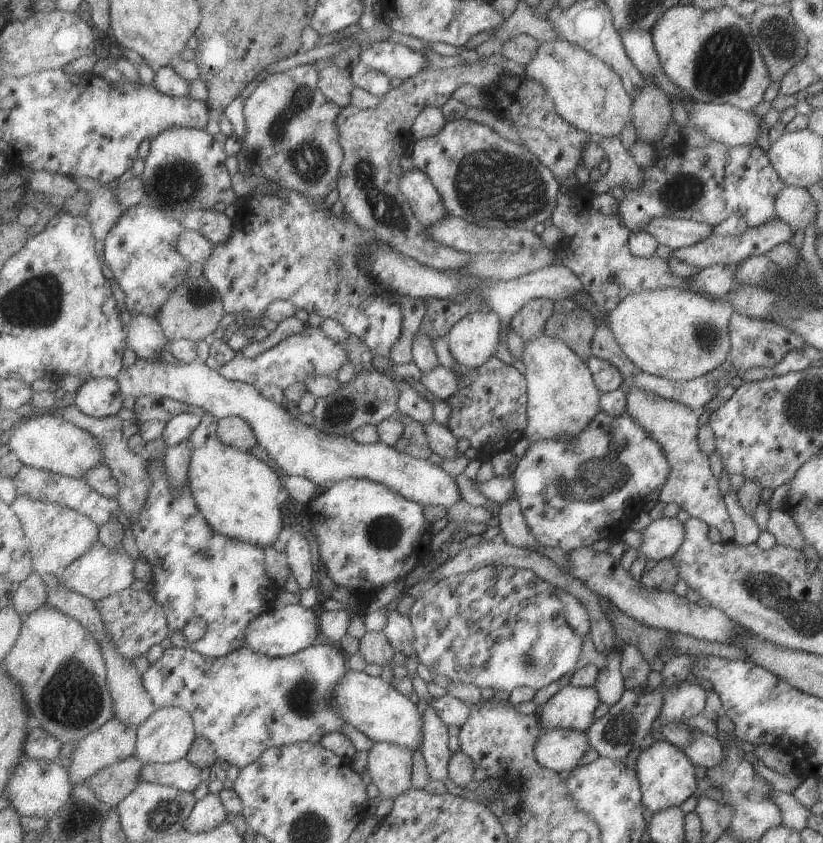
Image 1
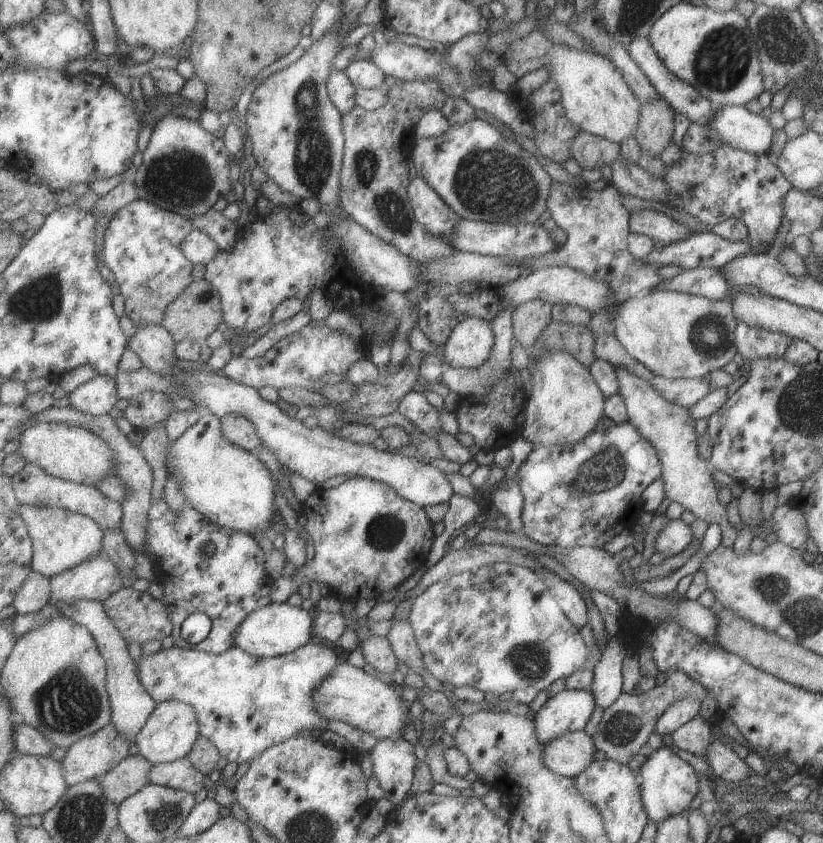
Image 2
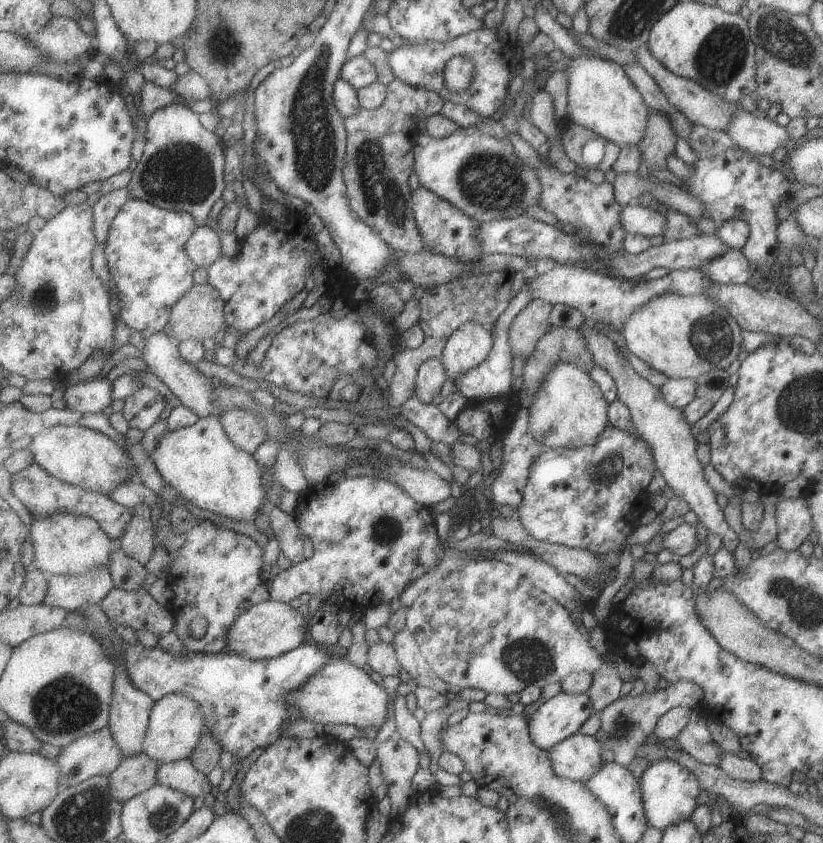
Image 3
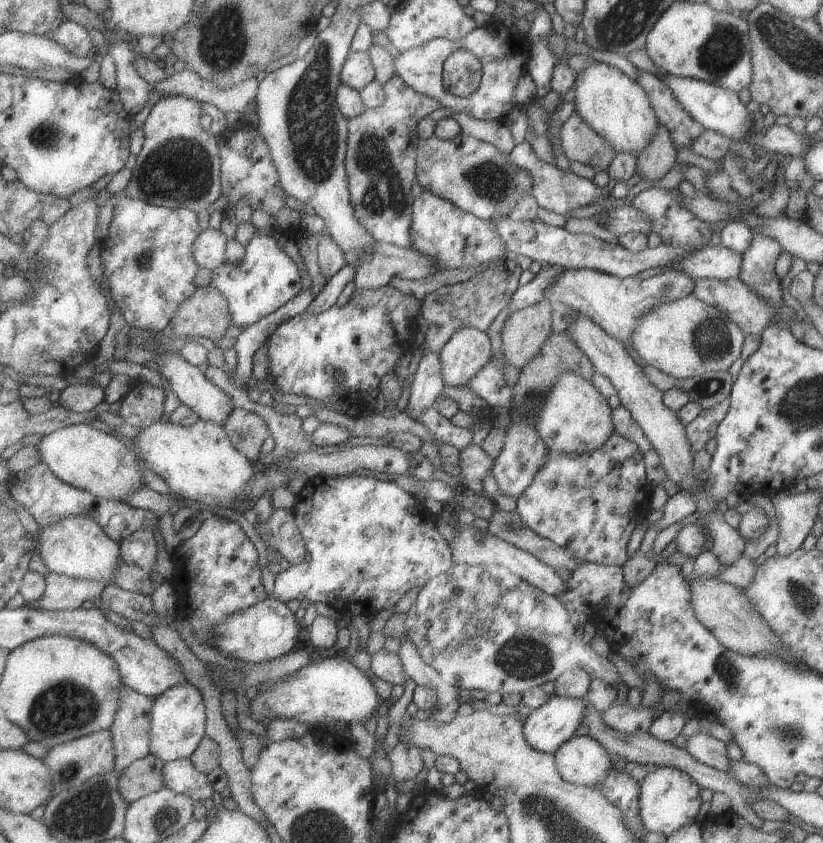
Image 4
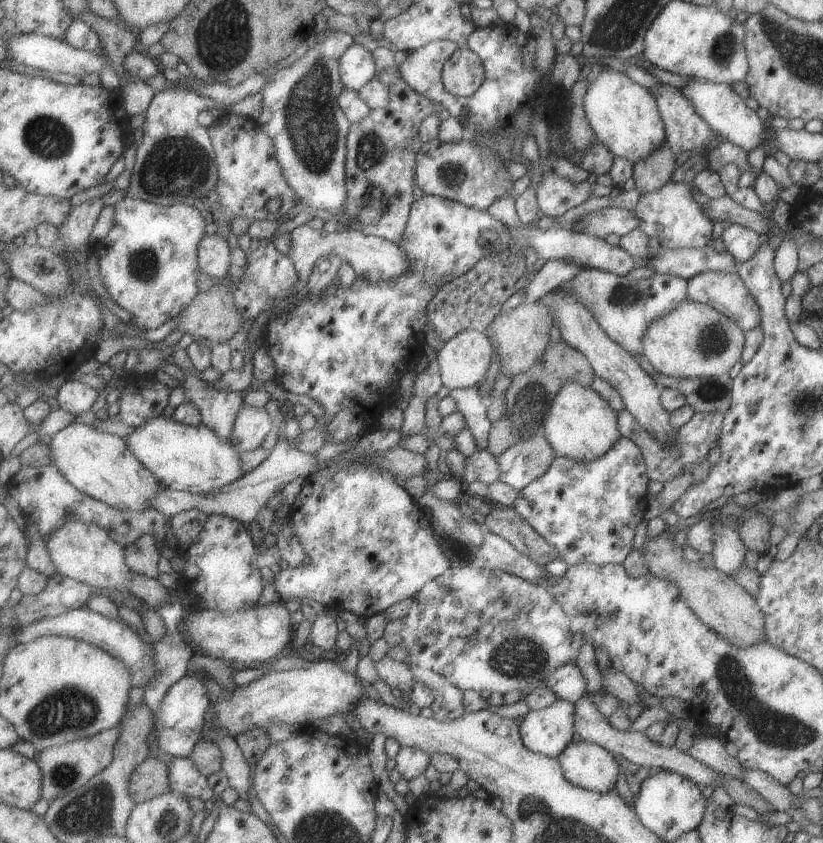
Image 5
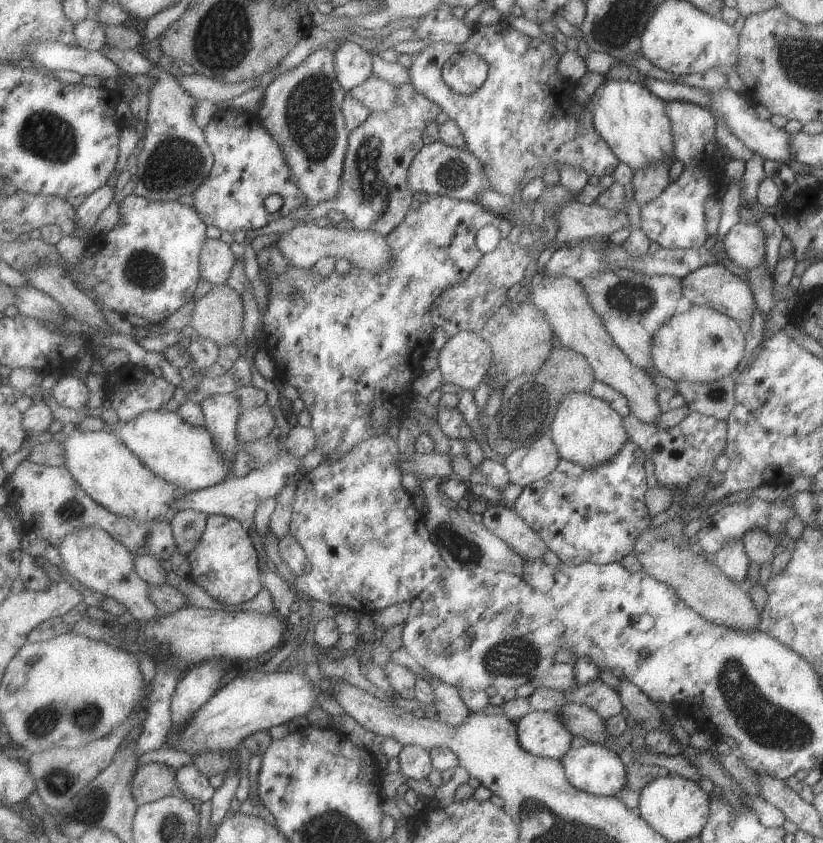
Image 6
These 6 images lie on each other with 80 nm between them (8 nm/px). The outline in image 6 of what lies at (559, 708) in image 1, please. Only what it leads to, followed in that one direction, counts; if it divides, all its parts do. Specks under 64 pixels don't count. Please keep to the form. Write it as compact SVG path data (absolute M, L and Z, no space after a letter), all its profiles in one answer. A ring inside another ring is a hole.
M530 710L517 724L521 746L538 757L563 760L571 750L573 733L565 726L560 715L553 711Z

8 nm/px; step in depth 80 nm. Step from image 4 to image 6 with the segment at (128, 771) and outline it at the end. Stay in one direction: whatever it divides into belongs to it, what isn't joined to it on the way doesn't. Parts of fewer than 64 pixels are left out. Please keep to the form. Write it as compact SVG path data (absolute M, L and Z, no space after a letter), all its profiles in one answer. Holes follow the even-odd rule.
M165 762L149 763L138 769L132 789L139 806L181 794L176 770Z

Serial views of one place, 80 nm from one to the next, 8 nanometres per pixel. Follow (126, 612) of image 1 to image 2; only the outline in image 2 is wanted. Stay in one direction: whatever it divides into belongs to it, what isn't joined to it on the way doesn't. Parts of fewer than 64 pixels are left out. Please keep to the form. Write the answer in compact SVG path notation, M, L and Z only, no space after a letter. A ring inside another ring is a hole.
M123 586L115 591L104 605L127 642L135 641L141 645L150 640L166 639L173 632L174 624L166 606L163 602L155 600L148 591L139 592L129 586Z

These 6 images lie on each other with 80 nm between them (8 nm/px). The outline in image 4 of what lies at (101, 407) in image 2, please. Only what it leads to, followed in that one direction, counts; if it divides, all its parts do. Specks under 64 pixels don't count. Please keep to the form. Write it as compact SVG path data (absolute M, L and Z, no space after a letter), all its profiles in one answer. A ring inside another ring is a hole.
M85 383L66 387L60 394L59 403L73 413L85 413L95 410L106 398L107 388Z

